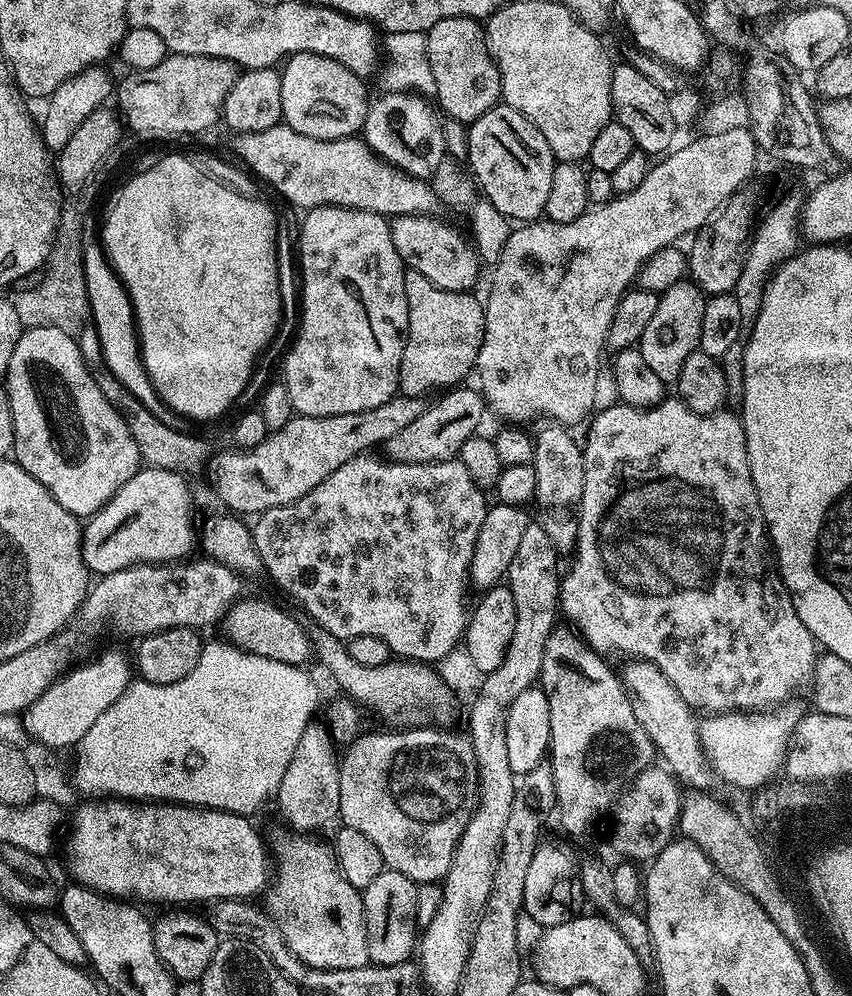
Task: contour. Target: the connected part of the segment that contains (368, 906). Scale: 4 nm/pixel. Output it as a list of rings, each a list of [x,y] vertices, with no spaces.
[[[385,870],[362,890],[364,898],[364,921],[368,939],[368,958],[373,964],[394,966],[404,960],[412,960],[414,945],[418,940],[416,923],[416,889],[415,884],[406,874]]]

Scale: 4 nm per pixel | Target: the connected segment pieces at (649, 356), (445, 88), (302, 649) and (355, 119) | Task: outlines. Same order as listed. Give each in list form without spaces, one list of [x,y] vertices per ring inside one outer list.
[[[691,282],[670,286],[670,290],[659,293],[659,297],[658,311],[654,318],[650,318],[650,326],[646,326],[638,347],[642,358],[646,358],[654,374],[662,378],[664,385],[672,386],[675,385],[678,374],[682,374],[682,365],[686,358],[690,358],[690,354],[699,349],[706,297],[700,287]]]
[[[471,16],[442,18],[442,22],[434,22],[426,35],[426,54],[436,87],[434,100],[445,117],[460,120],[467,126],[501,103],[500,71],[488,53],[481,21]]]
[[[237,601],[233,605],[228,615],[222,621],[222,628],[228,631],[227,639],[235,644],[237,648],[241,648],[244,652],[249,652],[255,656],[262,658],[270,658],[274,662],[286,662],[297,666],[307,665],[307,660],[313,659],[313,643],[309,630],[303,628],[294,617],[288,612],[283,612],[274,604],[268,602],[243,602]]]
[[[299,52],[283,61],[280,77],[282,78],[282,120],[294,130],[298,130],[298,134],[333,140],[343,136],[356,136],[363,129],[370,107],[370,95],[368,96],[368,88],[364,85],[367,83],[358,74],[346,70],[346,66],[313,52]]]

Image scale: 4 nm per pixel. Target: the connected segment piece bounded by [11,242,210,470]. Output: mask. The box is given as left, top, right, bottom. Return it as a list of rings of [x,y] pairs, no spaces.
[[[78,242],[73,243],[72,256],[66,257],[65,260],[60,257],[59,247],[52,247],[39,276],[40,281],[37,284],[32,284],[29,288],[22,289],[17,296],[11,297],[14,310],[18,310],[21,325],[24,328],[37,328],[43,324],[54,326],[58,330],[70,334],[70,338],[74,338],[94,382],[98,382],[98,390],[102,390],[102,394],[106,394],[106,398],[116,407],[118,414],[126,422],[140,451],[141,461],[153,468],[173,470],[184,470],[182,468],[187,464],[196,464],[199,461],[201,464],[205,463],[210,451],[208,452],[208,444],[204,439],[199,439],[192,432],[174,430],[170,426],[166,426],[166,422],[158,422],[158,418],[154,418],[154,414],[150,414],[150,410],[146,410],[146,406],[142,406],[142,402],[138,402],[138,398],[134,398],[134,394],[130,394],[130,390],[126,390],[126,386],[122,386],[122,382],[118,382],[118,378],[114,378],[110,366],[106,366],[94,322],[94,314],[90,306],[90,298],[86,290],[82,245]]]

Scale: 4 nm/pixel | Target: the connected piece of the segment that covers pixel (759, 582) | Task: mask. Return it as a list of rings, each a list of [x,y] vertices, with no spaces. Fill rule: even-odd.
[[[665,398],[650,408],[615,403],[609,408],[601,407],[591,417],[593,420],[588,428],[588,441],[583,441],[582,444],[584,477],[580,506],[576,514],[576,557],[573,558],[572,565],[566,568],[560,582],[558,608],[563,619],[565,616],[584,635],[583,643],[593,652],[621,652],[624,656],[636,656],[632,658],[637,661],[653,664],[697,713],[764,714],[776,710],[772,708],[786,703],[791,696],[798,695],[804,687],[807,689],[813,683],[818,645],[810,630],[806,630],[802,618],[798,618],[792,595],[788,593],[788,587],[776,566],[772,541],[768,539],[768,528],[764,525],[762,506],[758,502],[758,490],[750,474],[743,420],[732,410],[712,412],[708,416],[698,414],[679,398]]]

